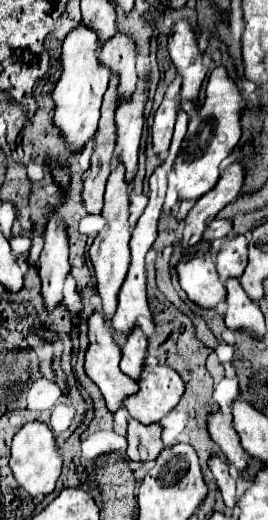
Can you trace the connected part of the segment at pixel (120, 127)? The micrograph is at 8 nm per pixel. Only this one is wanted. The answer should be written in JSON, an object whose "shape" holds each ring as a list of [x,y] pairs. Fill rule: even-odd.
{"shape":[[[143,77],[137,83],[135,93],[131,99],[125,99],[119,103],[117,113],[115,113],[115,123],[117,123],[117,159],[125,165],[127,169],[127,181],[133,181],[137,173],[137,153],[139,153],[139,143],[143,135],[143,125],[145,125],[145,103],[149,95],[149,77]]]}

